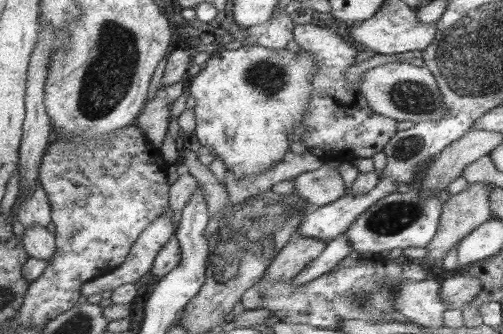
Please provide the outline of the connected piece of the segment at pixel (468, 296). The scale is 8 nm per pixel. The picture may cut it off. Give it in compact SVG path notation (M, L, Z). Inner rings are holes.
M456 274L441 281L439 295L447 308L462 308L482 290L479 278Z

